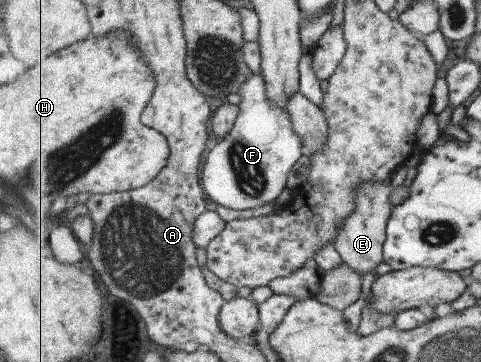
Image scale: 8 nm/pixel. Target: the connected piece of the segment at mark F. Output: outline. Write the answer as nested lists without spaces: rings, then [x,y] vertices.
[[[250,74],[240,90],[241,112],[233,132],[207,154],[202,170],[206,195],[213,202],[233,210],[260,208],[275,202],[287,190],[293,167],[301,160],[303,144],[295,134],[289,113],[276,106],[266,92],[264,74]]]

